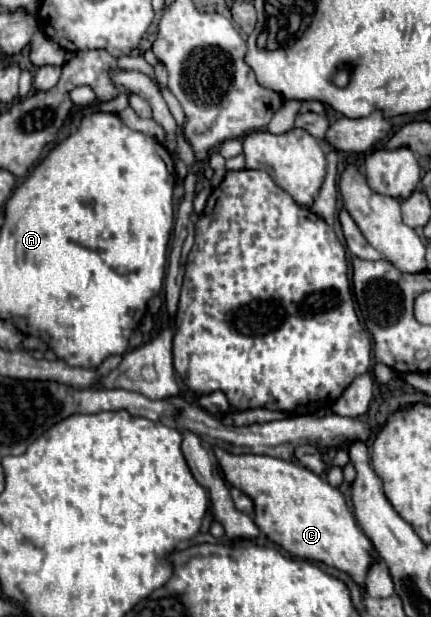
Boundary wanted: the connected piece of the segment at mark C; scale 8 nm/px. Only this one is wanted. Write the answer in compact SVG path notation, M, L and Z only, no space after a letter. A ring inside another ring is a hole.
M217 448L215 454L227 482L247 492L247 496L255 502L255 524L271 542L287 550L291 556L323 562L343 570L361 588L365 588L367 572L377 562L373 556L373 544L357 528L339 488L331 486L315 472L287 460L255 454L235 456L221 448Z

